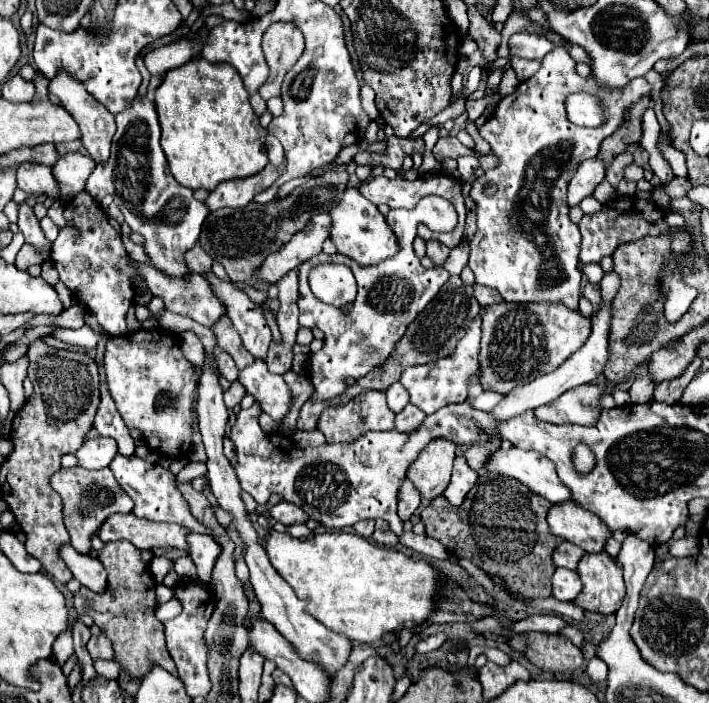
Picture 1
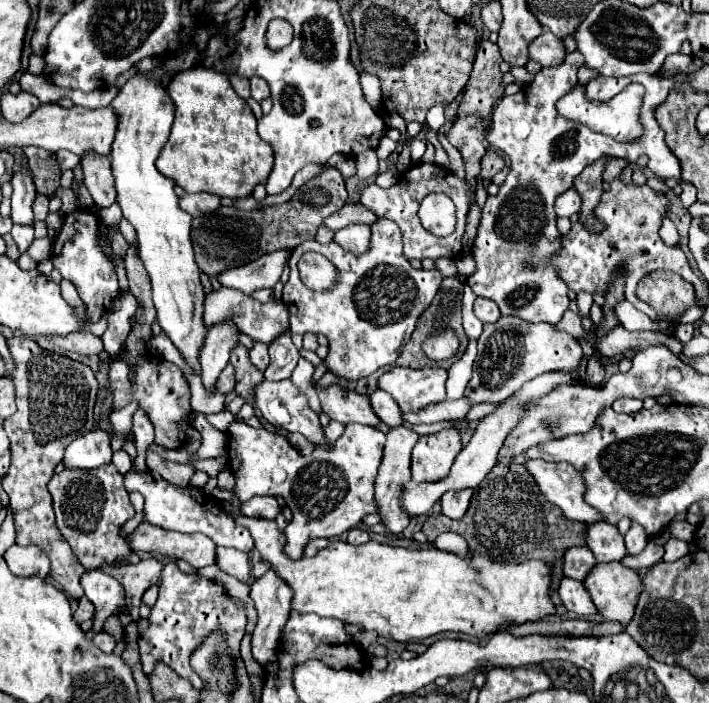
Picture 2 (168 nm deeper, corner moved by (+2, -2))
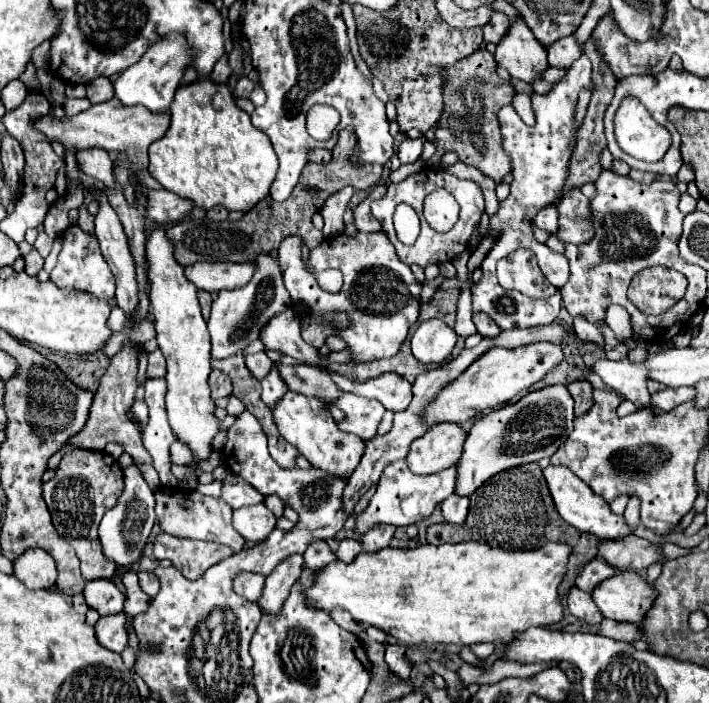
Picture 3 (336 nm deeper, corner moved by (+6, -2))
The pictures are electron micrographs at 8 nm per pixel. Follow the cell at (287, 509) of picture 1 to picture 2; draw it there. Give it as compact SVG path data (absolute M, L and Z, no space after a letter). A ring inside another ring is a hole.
M256 496L250 502L242 504L244 516L252 518L266 518L266 520L276 520L276 516L282 512L282 506L276 502L274 496Z

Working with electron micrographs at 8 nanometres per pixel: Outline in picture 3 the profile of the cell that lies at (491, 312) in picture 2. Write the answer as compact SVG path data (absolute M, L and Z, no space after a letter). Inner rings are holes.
M474 314L474 324L478 328L478 334L486 338L496 338L500 334L500 328L492 322L492 318L488 318L488 314Z

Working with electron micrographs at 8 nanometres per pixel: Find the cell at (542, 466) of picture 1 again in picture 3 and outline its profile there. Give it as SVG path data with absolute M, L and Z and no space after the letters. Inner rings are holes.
M548 466L544 470L544 478L548 482L548 488L554 498L558 514L574 528L578 528L582 532L590 532L590 534L598 536L600 540L620 540L620 538L626 538L628 534L632 534L628 522L624 522L624 516L616 516L610 510L608 502L604 502L604 498L594 494L592 488L586 482L582 482L576 474L572 474L572 470L568 470L566 466Z

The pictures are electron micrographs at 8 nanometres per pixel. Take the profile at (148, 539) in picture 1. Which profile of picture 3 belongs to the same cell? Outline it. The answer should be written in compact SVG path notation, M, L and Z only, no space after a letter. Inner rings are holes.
M162 532L154 540L154 556L156 560L168 558L174 568L178 568L184 578L196 580L200 578L210 566L222 562L224 558L232 556L234 552L216 542L202 542L190 538L176 538L172 534Z

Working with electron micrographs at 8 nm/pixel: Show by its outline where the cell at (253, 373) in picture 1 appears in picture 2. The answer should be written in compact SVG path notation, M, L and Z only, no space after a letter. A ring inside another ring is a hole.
M290 380L260 382L260 386L256 386L256 390L254 390L254 404L262 412L262 418L266 418L270 424L286 428L288 432L300 432L316 446L328 446L324 440L324 434L322 434L322 426L318 422L318 414L314 410L310 410L306 396Z

